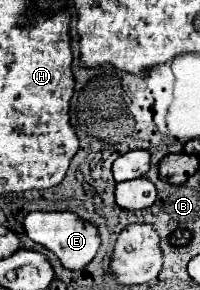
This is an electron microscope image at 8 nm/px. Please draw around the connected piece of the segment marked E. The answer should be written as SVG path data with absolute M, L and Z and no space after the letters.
M30 212L24 218L24 230L30 240L52 250L60 258L62 266L70 270L82 270L96 256L102 244L98 228L88 220L82 220L74 212Z

